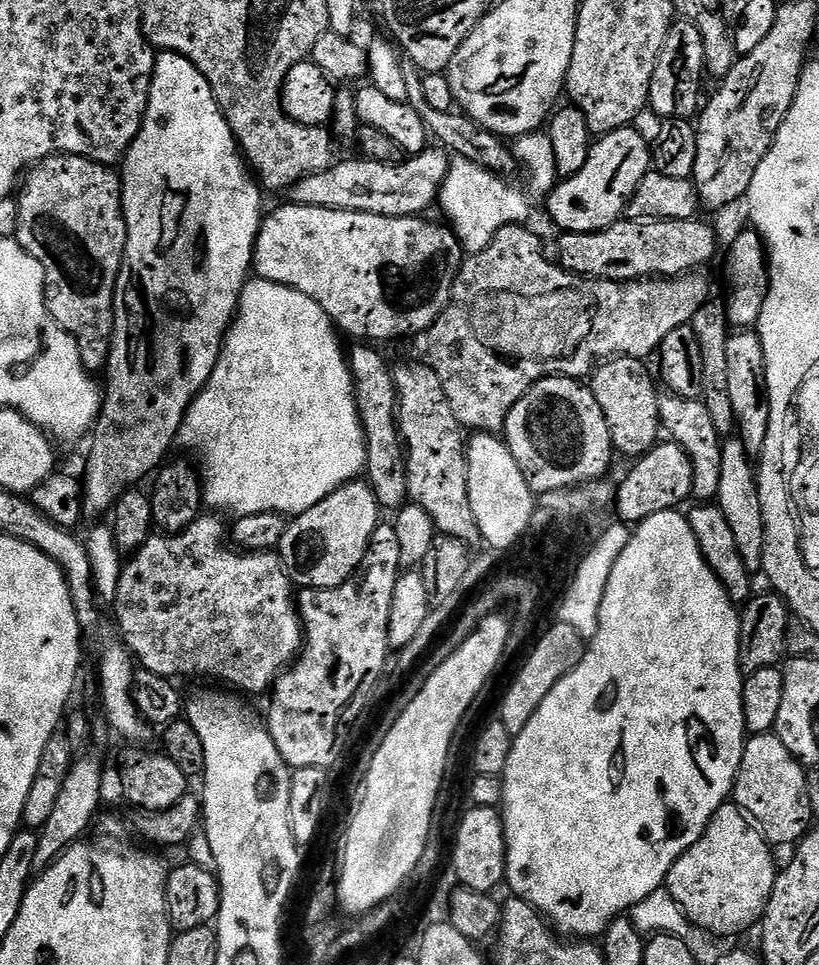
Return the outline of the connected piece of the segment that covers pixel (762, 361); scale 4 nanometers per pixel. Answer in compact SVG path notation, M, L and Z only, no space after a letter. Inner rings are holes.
M736 330L726 342L728 388L736 419L738 439L746 446L749 456L756 458L766 446L766 434L770 430L770 398L768 397L768 353L756 330Z

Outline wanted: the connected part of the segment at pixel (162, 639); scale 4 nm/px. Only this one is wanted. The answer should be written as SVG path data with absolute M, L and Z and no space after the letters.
M202 514L194 523L186 526L186 530L171 534L153 534L148 537L144 545L136 549L131 559L125 563L122 578L118 582L118 594L116 595L114 611L116 611L116 624L120 627L121 633L119 632L119 635L124 643L128 645L128 650L138 661L139 667L150 670L154 674L162 674L169 678L177 678L176 676L209 676L212 680L225 680L226 683L241 688L241 690L236 689L241 693L267 693L272 685L276 683L281 672L299 656L304 643L304 626L300 622L298 600L294 592L292 596L294 585L284 568L283 562L280 560L279 551L245 551L241 554L239 551L233 550L230 547L230 536L226 531L226 524L224 528L224 524L219 518L221 519L216 514Z

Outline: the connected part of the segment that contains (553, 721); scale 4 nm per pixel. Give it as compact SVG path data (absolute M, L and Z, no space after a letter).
M673 510L664 513L663 516L651 516L643 520L641 524L635 525L634 531L629 535L626 550L622 550L618 562L614 562L614 570L610 574L610 582L606 586L606 594L602 598L598 630L587 641L582 662L578 662L578 666L574 666L574 670L570 670L570 674L566 674L566 678L562 678L562 682L558 682L558 686L554 686L554 690L550 690L550 694L546 694L546 698L542 698L542 706L538 706L538 710L534 710L534 718L530 718L530 722L526 722L526 726L522 726L522 730L513 739L510 758L506 762L506 770L502 777L504 782L502 815L504 817L506 850L508 851L507 887L512 887L511 895L513 897L533 904L539 910L540 915L552 925L557 933L568 938L599 937L610 926L612 920L621 919L625 914L631 913L632 907L638 902L642 902L642 898L646 898L646 894L654 894L654 890L665 887L674 862L678 862L678 858L682 853L690 850L690 846L694 846L694 842L698 842L702 838L710 818L714 818L716 811L732 796L732 788L736 785L736 775L738 774L738 766L742 762L744 741L746 739L744 711L742 710L742 690L744 689L745 673L740 670L739 627L740 612L737 605L733 604L732 599L726 594L722 582L718 582L714 570L710 570L710 566L698 546L698 538L694 538L694 530L690 530L690 522L683 511Z

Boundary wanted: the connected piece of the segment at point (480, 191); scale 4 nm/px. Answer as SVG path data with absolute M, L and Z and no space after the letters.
M453 159L448 165L444 185L440 188L439 207L444 207L450 225L465 253L475 254L486 250L500 228L508 224L524 224L528 216L528 200L520 188L507 188L501 177L482 165L464 159Z

